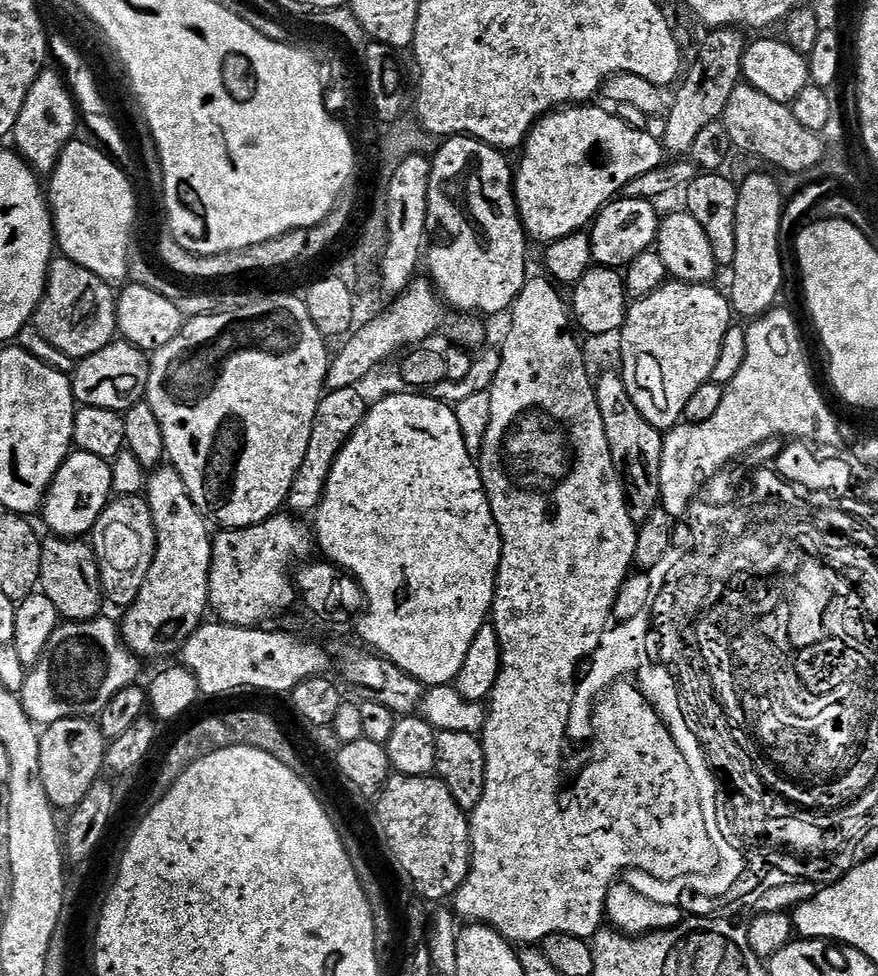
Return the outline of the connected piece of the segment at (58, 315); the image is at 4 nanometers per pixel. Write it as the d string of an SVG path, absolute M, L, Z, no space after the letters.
M67 258L53 259L48 268L47 289L36 308L34 327L62 354L77 362L85 360L117 339L116 298L113 285L90 274L90 270Z

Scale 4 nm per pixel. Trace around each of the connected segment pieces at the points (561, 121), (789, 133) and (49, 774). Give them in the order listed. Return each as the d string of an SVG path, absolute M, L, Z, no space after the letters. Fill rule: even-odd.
M565 106L543 117L522 145L524 157L520 160L520 168L518 164L514 172L516 205L524 231L533 241L551 242L587 229L605 205L616 200L632 179L649 174L665 163L666 149L657 137L655 140L651 136L651 131L626 126L615 111L588 107L592 106Z
M740 82L730 94L722 122L730 134L733 149L754 156L765 165L773 164L781 173L811 173L825 158L826 148L819 140L821 137L802 126L789 105L766 98L766 94L754 90L746 82Z
M71 716L47 725L40 734L42 758L42 786L50 798L53 809L76 809L86 798L87 791L101 779L105 767L106 741L99 723L83 716ZM101 768L101 772L100 772Z

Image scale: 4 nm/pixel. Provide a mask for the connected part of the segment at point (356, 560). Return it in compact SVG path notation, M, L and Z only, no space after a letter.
M412 390L396 392L393 396L384 396L375 405L369 407L364 421L354 430L354 434L344 444L344 449L332 463L330 478L326 482L326 490L319 508L314 513L314 536L325 557L347 575L354 576L364 588L366 614L359 617L360 636L371 651L381 655L385 660L394 662L406 674L419 680L425 686L452 684L456 675L462 670L462 662L466 662L466 654L470 650L470 642L474 642L478 630L489 623L496 579L500 569L502 554L502 538L498 526L494 522L492 507L480 477L480 469L473 453L466 450L466 442L462 438L462 430L458 430L458 418L449 405L438 402L430 394L417 394Z

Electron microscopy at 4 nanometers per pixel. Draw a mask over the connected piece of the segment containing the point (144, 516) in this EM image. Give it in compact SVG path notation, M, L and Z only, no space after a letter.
M143 495L113 499L104 509L99 527L104 528L104 537L98 543L104 599L109 605L117 604L124 610L138 598L138 590L142 590L142 582L146 582L146 574L150 574L156 553L154 518L147 499Z

